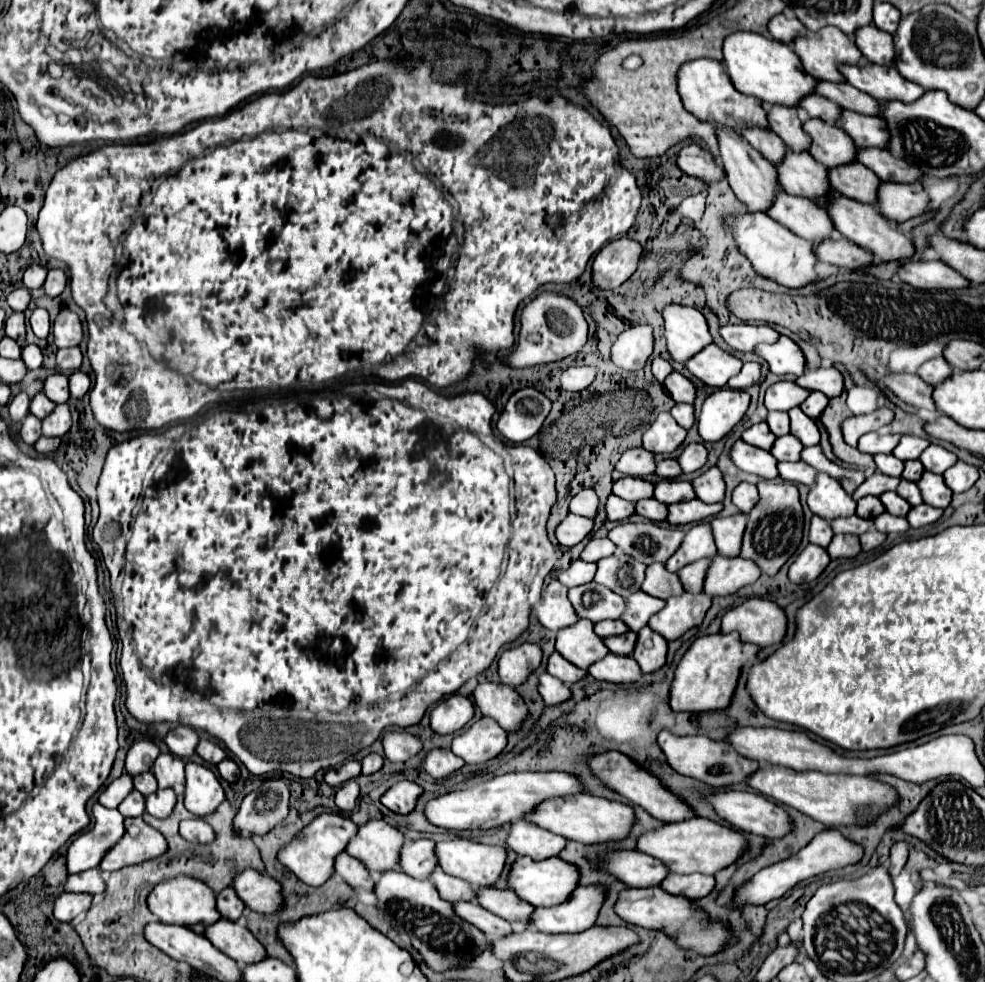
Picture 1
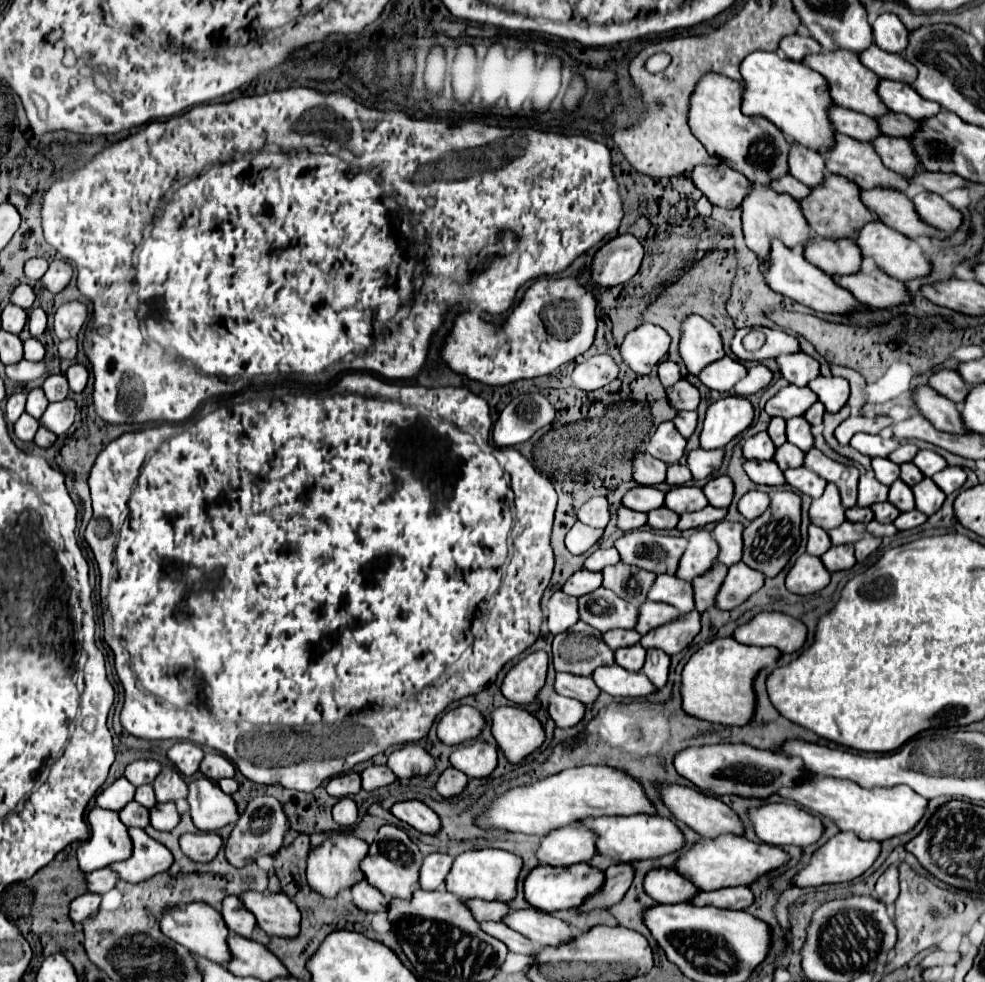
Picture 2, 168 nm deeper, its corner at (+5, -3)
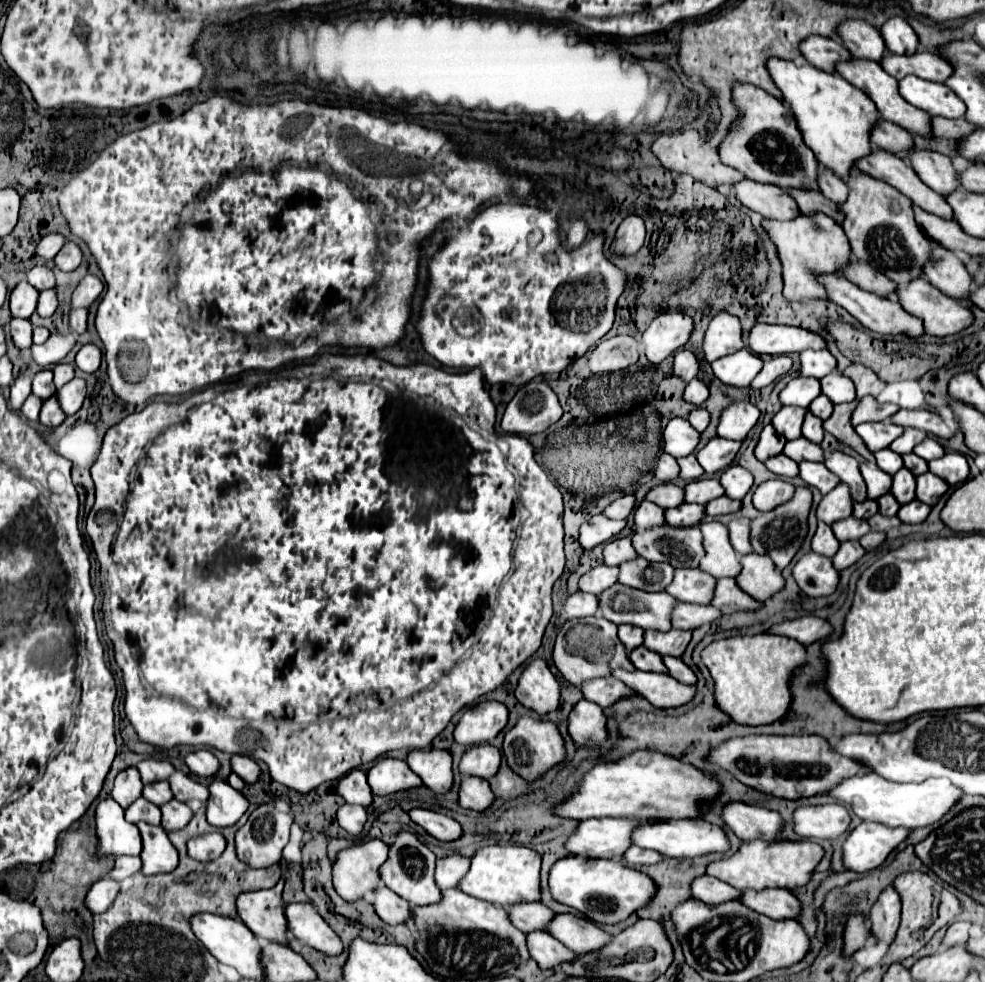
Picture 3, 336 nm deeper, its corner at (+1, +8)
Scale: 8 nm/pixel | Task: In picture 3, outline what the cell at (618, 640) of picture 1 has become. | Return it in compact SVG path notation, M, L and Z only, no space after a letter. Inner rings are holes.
M636 647L630 651L630 661L636 669L642 671L656 671L656 673L666 673L666 667L662 663L660 655L654 655L654 651L646 651L646 647Z

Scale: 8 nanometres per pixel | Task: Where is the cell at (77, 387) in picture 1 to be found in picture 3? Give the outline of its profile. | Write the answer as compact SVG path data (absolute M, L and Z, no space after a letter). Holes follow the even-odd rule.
M84 345L76 355L76 365L84 373L94 373L100 367L100 361L102 361L102 353L96 345Z

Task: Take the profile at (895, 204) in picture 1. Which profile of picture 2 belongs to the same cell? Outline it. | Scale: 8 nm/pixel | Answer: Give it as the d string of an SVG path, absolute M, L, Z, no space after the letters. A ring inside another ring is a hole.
M920 192L912 198L920 218L944 232L954 232L960 228L964 216L958 212L950 202L946 202L942 196L932 192Z

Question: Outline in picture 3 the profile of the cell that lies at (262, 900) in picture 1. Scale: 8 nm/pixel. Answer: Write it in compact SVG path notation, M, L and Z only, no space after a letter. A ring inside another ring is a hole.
M286 903L284 915L288 921L288 931L304 945L326 955L338 955L342 951L342 941L318 915L312 903Z

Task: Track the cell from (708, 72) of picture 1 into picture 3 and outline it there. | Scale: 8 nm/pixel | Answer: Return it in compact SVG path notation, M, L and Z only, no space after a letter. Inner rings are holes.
M732 83L732 103L738 111L738 117L730 125L728 135L718 145L722 163L738 169L744 177L760 183L772 183L782 189L818 189L818 161L814 153L804 145L788 107L774 95L746 83Z

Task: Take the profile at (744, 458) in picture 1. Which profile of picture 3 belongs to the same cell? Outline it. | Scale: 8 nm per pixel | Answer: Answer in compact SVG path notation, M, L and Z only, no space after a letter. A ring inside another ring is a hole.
M782 453L766 459L764 465L766 465L772 473L776 473L776 475L780 475L780 477L796 477L796 475L798 475L798 465L796 465L796 461L788 459L788 457L782 455Z

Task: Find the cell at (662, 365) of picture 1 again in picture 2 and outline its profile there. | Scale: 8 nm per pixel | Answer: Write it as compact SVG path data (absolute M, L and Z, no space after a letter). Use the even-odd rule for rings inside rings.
M664 360L658 364L658 376L666 388L674 386L678 380L682 380L680 366L676 362L670 362L670 360Z

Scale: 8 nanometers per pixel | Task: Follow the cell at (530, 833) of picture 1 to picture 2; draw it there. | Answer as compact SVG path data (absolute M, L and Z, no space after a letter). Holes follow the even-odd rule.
M566 826L542 836L542 844L536 852L540 864L570 866L590 862L596 854L596 834L582 826Z

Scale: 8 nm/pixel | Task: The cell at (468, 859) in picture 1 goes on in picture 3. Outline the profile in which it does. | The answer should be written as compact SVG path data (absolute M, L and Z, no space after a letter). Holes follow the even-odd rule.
M486 845L476 849L474 857L470 859L470 869L462 877L462 883L458 885L464 893L484 899L488 903L506 907L510 903L526 903L526 901L538 901L540 899L540 855L528 847L522 845Z

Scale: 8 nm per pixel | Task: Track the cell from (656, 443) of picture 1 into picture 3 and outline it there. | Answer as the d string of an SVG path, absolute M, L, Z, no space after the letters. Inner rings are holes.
M670 419L664 433L662 433L662 443L664 451L670 453L672 457L684 457L694 451L698 445L700 433L686 421L686 419Z

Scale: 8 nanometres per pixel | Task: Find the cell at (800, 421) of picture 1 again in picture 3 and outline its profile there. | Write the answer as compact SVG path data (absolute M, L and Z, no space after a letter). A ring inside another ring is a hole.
M810 411L806 413L806 419L802 423L802 435L806 439L810 439L812 443L820 443L824 437L824 429L822 429L822 419L814 417Z

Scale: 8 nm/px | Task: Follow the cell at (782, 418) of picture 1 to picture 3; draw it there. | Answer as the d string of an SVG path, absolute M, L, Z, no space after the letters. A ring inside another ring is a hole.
M782 407L774 417L772 417L772 425L774 429L786 437L786 439L798 439L802 433L800 433L800 427L802 427L802 421L804 421L804 413L806 409L802 407Z

